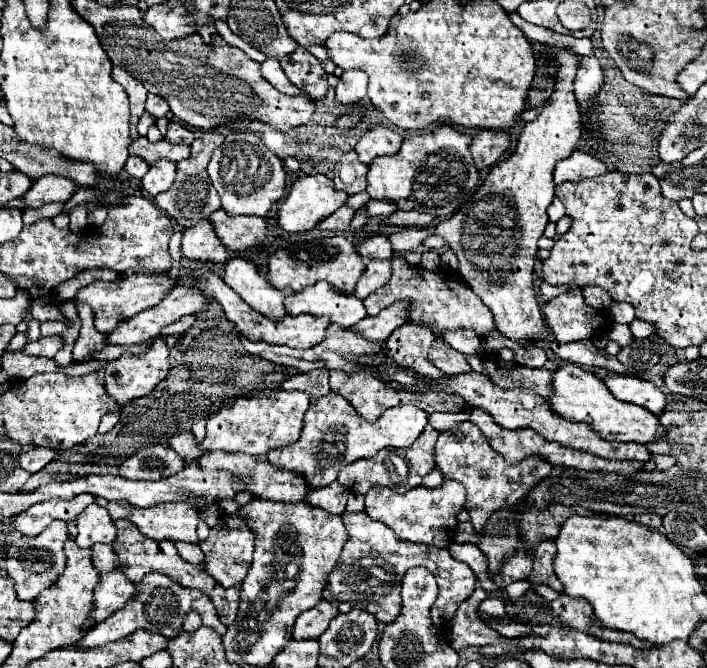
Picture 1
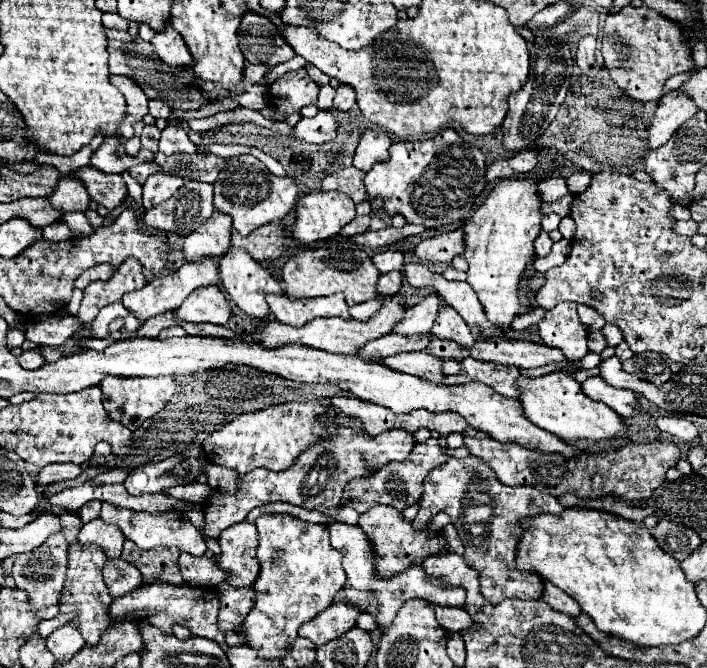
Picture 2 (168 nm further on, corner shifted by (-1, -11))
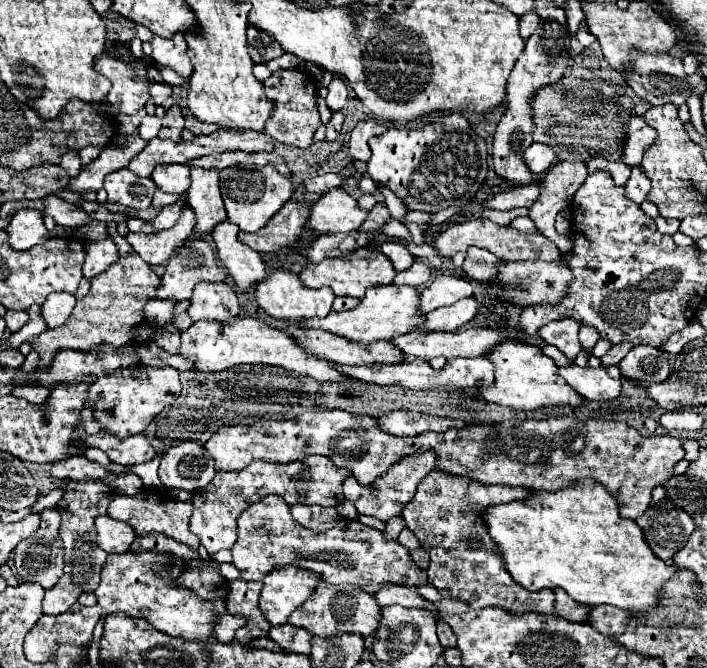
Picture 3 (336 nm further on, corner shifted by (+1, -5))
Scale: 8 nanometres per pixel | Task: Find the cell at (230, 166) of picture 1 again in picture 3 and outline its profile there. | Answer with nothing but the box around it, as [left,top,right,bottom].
[221,164,291,232]

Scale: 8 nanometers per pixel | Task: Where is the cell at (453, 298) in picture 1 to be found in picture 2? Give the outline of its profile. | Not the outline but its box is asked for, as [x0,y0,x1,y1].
[349,300,381,320]

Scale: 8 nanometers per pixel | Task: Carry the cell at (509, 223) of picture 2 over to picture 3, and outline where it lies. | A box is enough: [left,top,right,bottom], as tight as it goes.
[463,246,501,284]

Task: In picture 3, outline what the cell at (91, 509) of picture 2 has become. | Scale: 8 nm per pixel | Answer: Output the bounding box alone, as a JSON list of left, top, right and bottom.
[43,482,115,614]

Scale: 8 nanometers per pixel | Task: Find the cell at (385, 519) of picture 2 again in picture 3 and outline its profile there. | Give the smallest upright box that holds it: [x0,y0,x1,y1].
[231,496,427,588]

